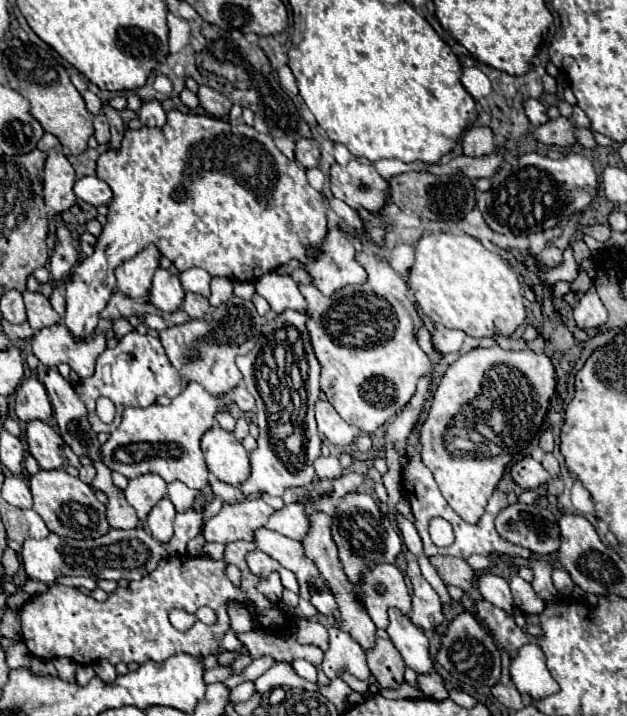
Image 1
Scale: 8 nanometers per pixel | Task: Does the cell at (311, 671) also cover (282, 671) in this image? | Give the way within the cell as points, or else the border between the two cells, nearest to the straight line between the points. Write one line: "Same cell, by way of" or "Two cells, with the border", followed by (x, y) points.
Two cells, with the border (291, 662), (293, 668), (295, 669), (295, 672), (297, 672), (297, 674), (301, 676), (301, 678), (304, 678), (309, 682), (318, 683)

